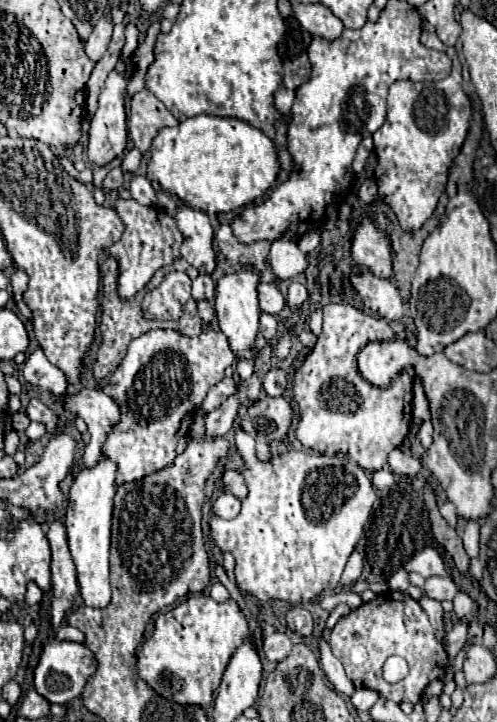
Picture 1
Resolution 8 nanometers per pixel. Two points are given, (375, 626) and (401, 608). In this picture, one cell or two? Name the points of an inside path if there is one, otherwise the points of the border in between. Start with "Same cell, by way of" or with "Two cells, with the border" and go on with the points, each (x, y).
Same cell, by way of (396, 629)

